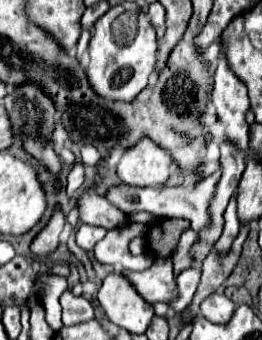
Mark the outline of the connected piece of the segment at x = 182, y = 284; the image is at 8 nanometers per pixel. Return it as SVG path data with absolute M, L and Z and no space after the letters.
M187 268L177 276L177 296L167 302L167 306L173 314L183 312L191 304L193 294L195 294L197 284L199 284L199 276L201 276L201 272L193 270L193 268Z

